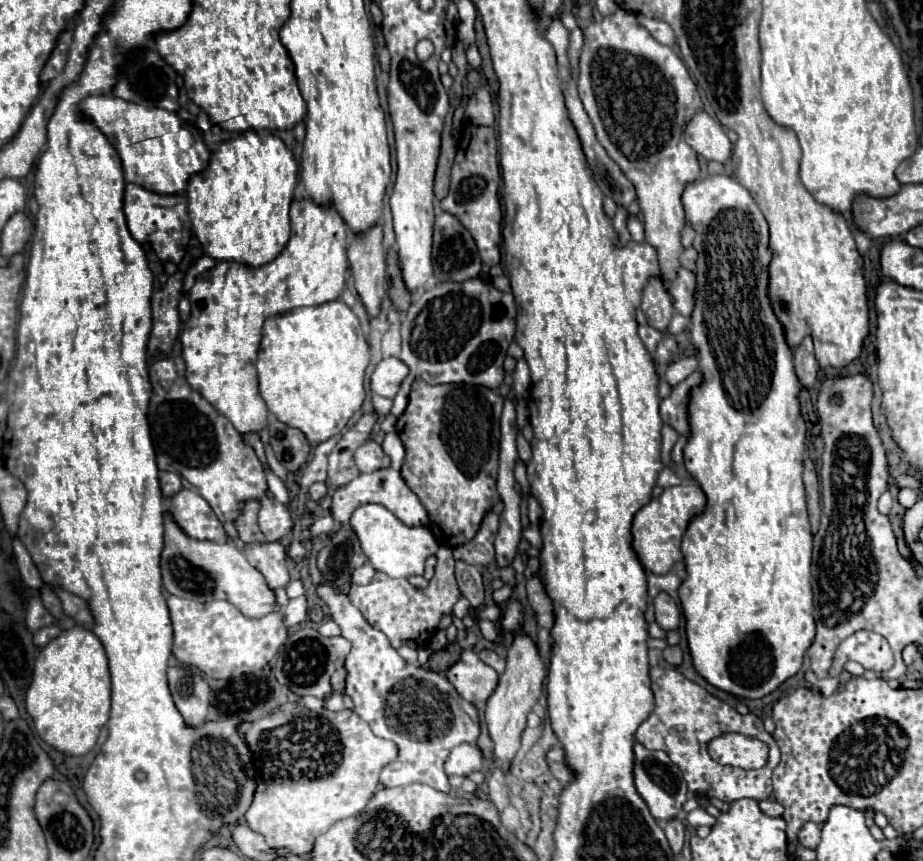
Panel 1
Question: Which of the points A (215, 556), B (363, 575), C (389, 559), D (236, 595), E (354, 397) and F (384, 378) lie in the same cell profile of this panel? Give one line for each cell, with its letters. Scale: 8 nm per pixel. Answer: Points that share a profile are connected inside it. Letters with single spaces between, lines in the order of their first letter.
A D
B
C
E
F

